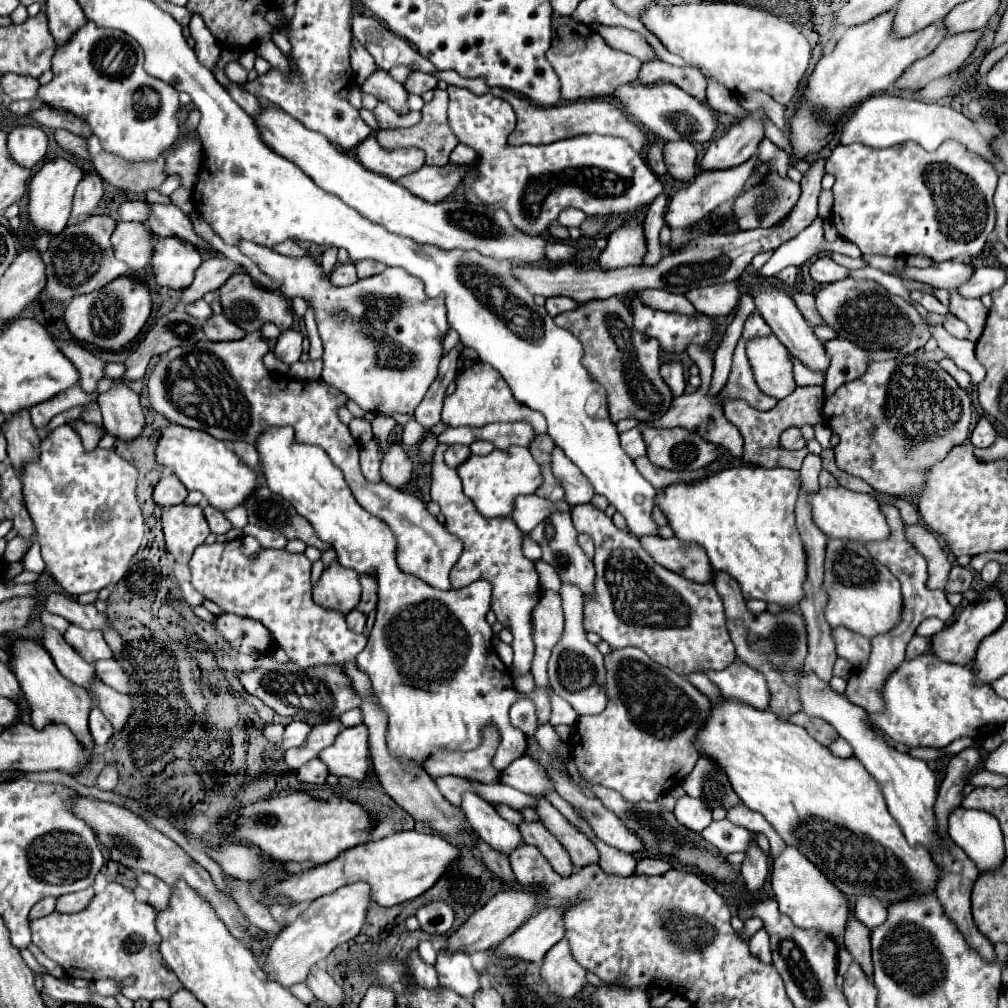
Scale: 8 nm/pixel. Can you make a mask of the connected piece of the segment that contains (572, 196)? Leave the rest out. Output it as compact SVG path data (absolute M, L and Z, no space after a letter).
M449 86L449 124L459 142L475 148L479 154L475 174L469 174L463 180L465 196L471 200L471 194L475 194L477 202L493 210L503 208L509 212L511 222L527 234L545 234L549 224L557 220L559 212L569 206L583 210L587 216L617 216L635 212L663 194L663 182L657 178L657 174L653 176L653 170L647 166L645 158L639 156L639 152L635 152L623 138L581 134L569 138L567 142L553 142L549 146L509 146L507 136L515 128L515 112L507 100L493 94L477 96L467 88Z

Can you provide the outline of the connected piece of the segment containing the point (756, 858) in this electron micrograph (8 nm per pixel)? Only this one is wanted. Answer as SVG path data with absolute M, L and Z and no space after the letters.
M753 836L753 846L749 846L749 850L745 850L745 860L741 864L741 876L743 876L751 894L755 894L763 888L763 882L765 882L767 874L769 874L767 856L757 846L757 840Z

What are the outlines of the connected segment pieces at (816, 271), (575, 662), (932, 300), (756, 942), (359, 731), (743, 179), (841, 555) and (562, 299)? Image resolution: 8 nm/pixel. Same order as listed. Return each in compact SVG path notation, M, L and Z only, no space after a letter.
M819 256L813 264L811 264L811 278L815 282L821 282L821 284L829 284L829 282L837 282L837 280L843 280L847 278L847 268L835 264L831 260L831 256Z
M563 584L559 590L563 598L563 610L565 610L565 630L561 640L551 652L549 658L549 682L551 688L555 690L557 696L567 700L577 714L599 714L607 706L607 696L605 696L605 664L603 664L603 654L597 650L595 644L591 644L585 636L583 628L583 594L577 586Z
M913 290L911 292L911 298L915 300L915 302L919 302L927 312L937 312L937 314L947 314L949 310L947 310L947 306L943 306L933 294L929 294L929 292L919 292L919 290Z
M759 930L751 940L749 940L749 950L753 956L757 956L761 962L771 964L771 948L769 948L769 934L765 930Z
M365 724L345 728L333 746L319 756L331 774L347 776L351 780L365 780L369 774L369 732Z
M755 158L747 160L745 164L737 166L737 168L729 168L729 170L715 170L715 172L699 172L695 176L695 180L689 184L689 188L681 188L669 202L669 208L665 212L665 224L669 228L691 228L695 226L699 220L703 220L707 214L711 214L717 206L731 202L733 198L737 198L737 194L741 194L741 190L745 188L749 176L753 174L753 166L757 164Z
M829 538L823 586L829 594L825 616L831 626L845 626L865 638L875 638L893 630L901 620L903 598L899 580L883 564L873 562L861 542Z
M553 296L553 298L547 298L545 302L545 310L549 312L549 316L557 316L561 312L567 312L567 310L573 310L575 306L579 306L581 302L575 302L567 296Z

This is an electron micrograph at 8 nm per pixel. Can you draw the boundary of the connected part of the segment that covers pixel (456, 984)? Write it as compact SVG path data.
M441 950L437 954L437 974L443 988L453 990L463 998L473 998L477 990L481 990L479 974L471 966L471 960L463 952L447 952Z

